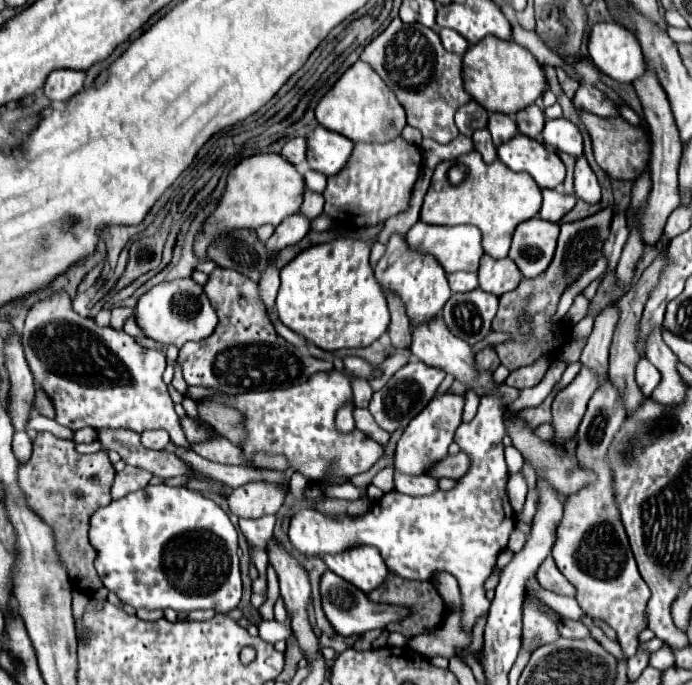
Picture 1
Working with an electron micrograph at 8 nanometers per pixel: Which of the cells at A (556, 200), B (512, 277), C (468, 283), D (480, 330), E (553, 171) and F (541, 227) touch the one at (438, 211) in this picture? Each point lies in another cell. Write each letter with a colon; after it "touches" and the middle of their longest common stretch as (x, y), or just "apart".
A: touches (541, 202)
B: touches (496, 257)
C: apart
D: apart
E: touches (521, 171)
F: touches (515, 229)

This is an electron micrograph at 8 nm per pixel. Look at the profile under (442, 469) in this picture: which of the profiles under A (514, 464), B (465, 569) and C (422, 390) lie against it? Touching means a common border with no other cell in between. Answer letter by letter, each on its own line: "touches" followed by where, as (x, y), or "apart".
A: apart
B: touches (470, 464)
C: apart

